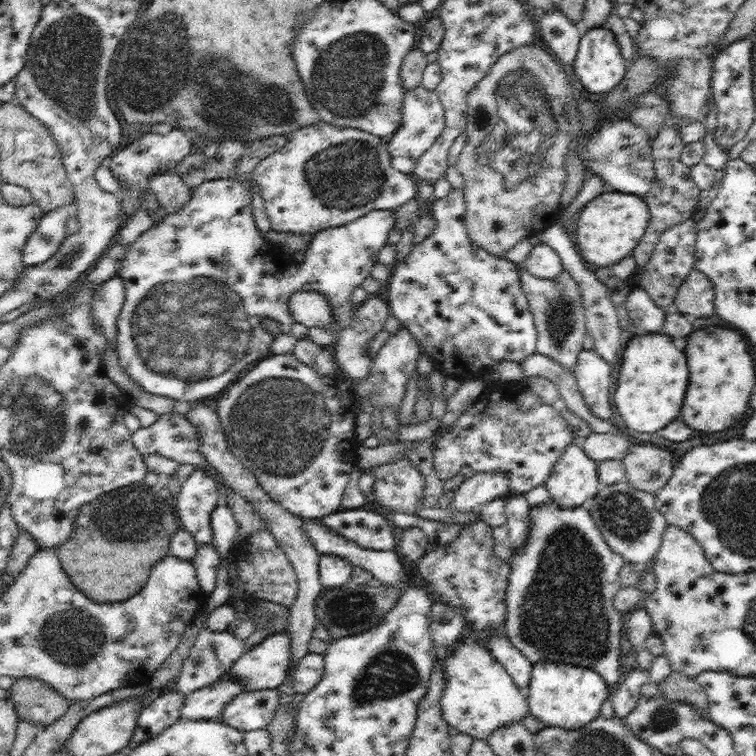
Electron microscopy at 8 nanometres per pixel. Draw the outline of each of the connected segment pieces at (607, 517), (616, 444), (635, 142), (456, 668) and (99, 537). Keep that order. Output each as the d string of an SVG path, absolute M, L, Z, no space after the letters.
M626 479L612 485L599 481L596 496L585 504L612 551L642 570L649 567L652 558L658 553L668 525L664 515L656 509L655 498L655 493L632 487L632 483Z
M594 432L580 441L584 452L595 461L606 459L625 460L633 443L630 440L626 440L624 436L620 436L620 434Z
M625 115L609 117L596 132L579 147L584 166L604 181L604 192L620 190L644 197L656 180L648 132L635 126Z
M458 639L449 647L441 648L438 661L444 662L446 685L440 700L444 722L474 739L488 737L502 725L522 721L530 714L525 690L514 684L508 671L491 654L483 642Z
M140 481L104 493L80 507L74 521L72 542L68 540L60 548L56 547L62 568L70 576L70 580L76 584L76 588L98 604L127 600L136 595L146 585L151 572L150 568L160 558L169 555L170 539L180 528L176 499L170 496L167 489L160 490Z

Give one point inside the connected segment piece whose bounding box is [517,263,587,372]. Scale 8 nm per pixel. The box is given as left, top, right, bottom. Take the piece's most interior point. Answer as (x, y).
(556, 304)

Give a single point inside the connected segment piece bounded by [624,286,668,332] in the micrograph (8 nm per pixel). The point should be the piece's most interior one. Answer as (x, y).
(641, 309)

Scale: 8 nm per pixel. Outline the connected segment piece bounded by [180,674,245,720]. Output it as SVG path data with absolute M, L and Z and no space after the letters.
M224 674L215 683L204 686L187 696L180 710L180 719L217 720L224 706L243 691L245 691L244 683L240 683L236 677Z

